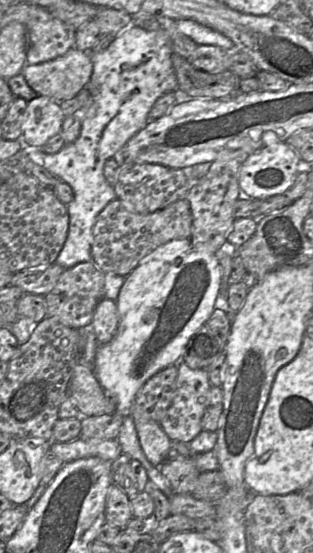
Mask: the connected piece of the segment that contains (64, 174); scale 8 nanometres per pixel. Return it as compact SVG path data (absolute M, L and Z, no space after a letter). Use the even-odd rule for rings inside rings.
M156 18L162 26L159 30L146 30L131 24L115 37L106 50L91 55L93 72L87 88L92 96L92 103L84 111L80 135L74 142L66 144L64 148L55 154L45 153L42 148L23 148L22 154L36 164L45 167L60 180L68 183L74 191L74 199L69 204L66 204L69 215L68 235L55 262L64 269L92 260L93 227L97 217L108 203L117 198L114 186L110 185L104 176L106 161L120 155L127 142L147 126L149 112L157 99L167 92L178 89L178 81L172 64L173 35L182 33L189 36L198 45L215 45L226 51L235 50L233 42L227 36L194 20Z

